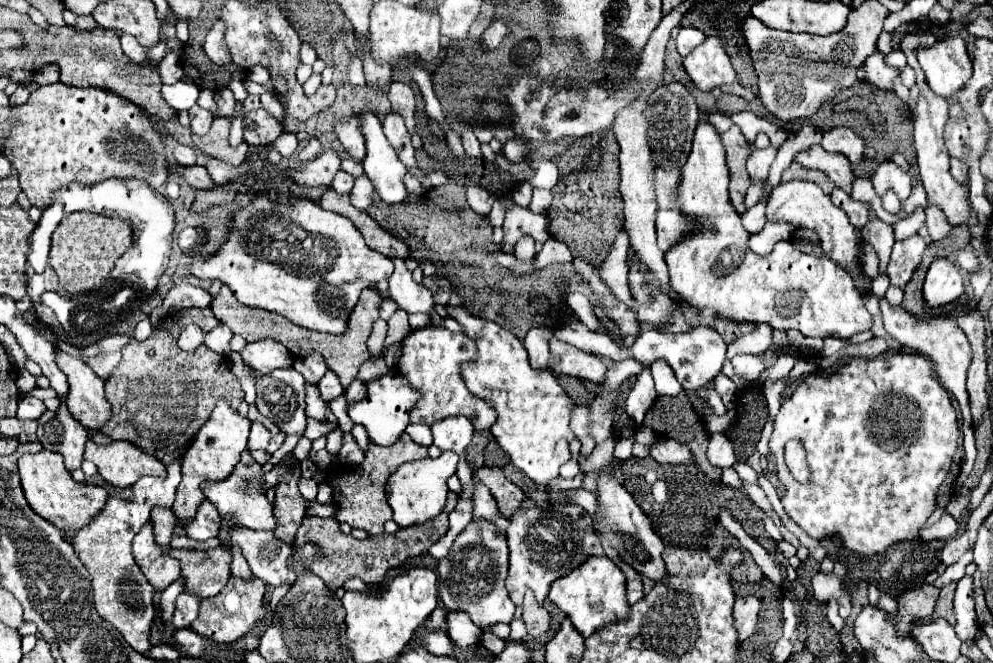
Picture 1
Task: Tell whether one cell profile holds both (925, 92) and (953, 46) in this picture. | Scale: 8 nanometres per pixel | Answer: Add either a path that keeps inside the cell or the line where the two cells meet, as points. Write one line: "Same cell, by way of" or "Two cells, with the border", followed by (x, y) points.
Two cells, with the border (938, 40), (932, 46), (916, 47), (914, 53), (925, 73), (929, 88), (937, 96), (950, 100)

